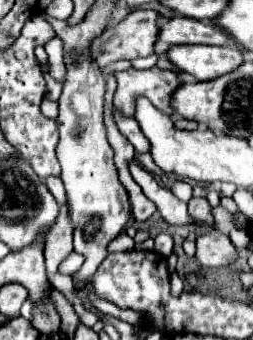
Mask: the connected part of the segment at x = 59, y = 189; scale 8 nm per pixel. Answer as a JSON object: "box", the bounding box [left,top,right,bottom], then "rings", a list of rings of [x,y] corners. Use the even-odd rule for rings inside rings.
{"box":[45,175,65,203],"rings":[[[51,175],[51,177],[47,177],[47,179],[45,179],[45,183],[47,183],[49,191],[53,193],[53,197],[55,197],[55,199],[59,199],[61,203],[65,203],[65,197],[63,197],[63,183],[61,183],[61,179],[59,179],[59,177],[55,177],[55,175]]]}

